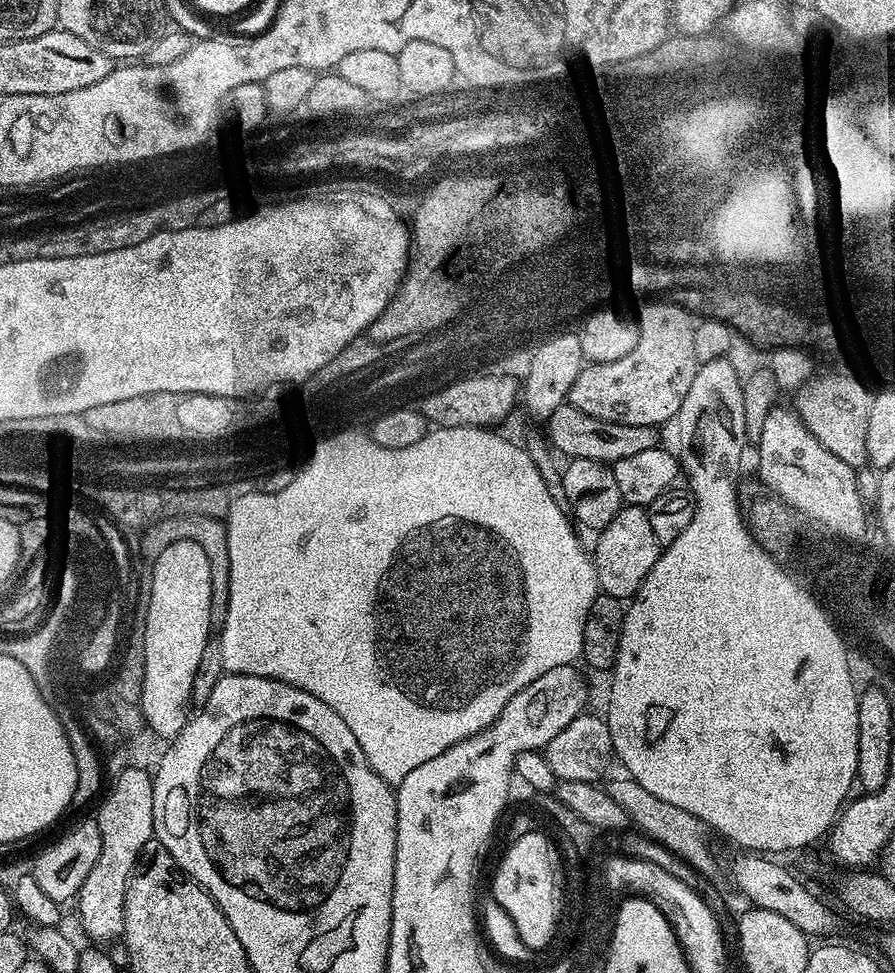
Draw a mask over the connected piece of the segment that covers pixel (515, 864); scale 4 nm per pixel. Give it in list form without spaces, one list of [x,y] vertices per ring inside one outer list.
[[[540,830],[528,833],[507,845],[508,853],[501,858],[500,865],[496,868],[496,877],[492,880],[492,894],[490,894],[491,899],[499,903],[502,910],[513,920],[522,942],[533,950],[546,947],[558,936],[558,933],[556,934],[556,880],[552,877],[552,852],[548,849],[548,840],[542,833],[543,831]]]

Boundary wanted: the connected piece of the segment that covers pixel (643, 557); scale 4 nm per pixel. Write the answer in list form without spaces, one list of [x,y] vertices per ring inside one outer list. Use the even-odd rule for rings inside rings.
[[[640,506],[621,507],[619,514],[605,528],[599,529],[597,536],[600,537],[596,540],[596,552],[594,548],[591,557],[596,566],[600,592],[621,602],[631,601],[646,574],[654,570],[654,562],[658,562],[662,551],[658,538],[654,538],[647,511]]]

